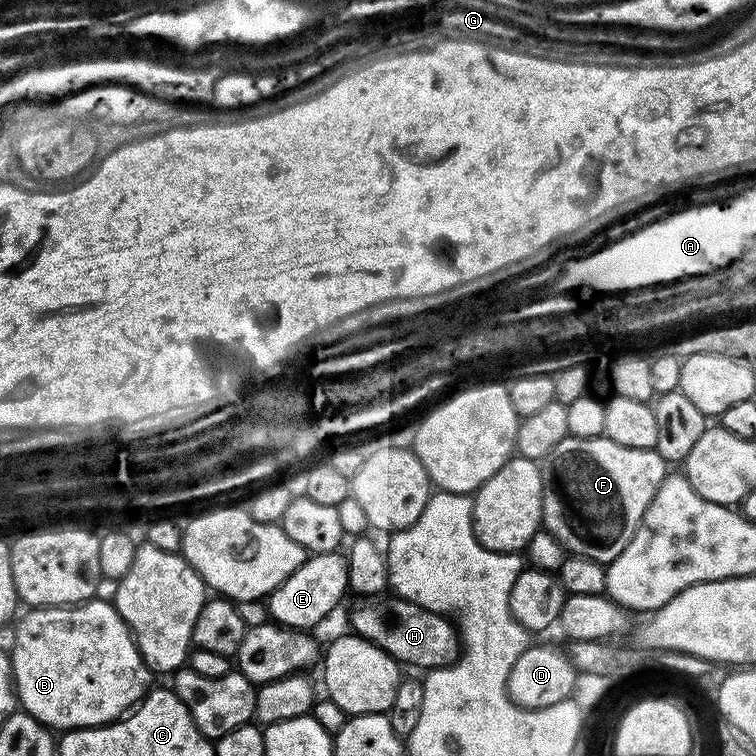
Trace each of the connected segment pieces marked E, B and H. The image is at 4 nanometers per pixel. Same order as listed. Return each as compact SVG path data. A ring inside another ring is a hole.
M318 552L309 555L282 586L275 588L271 596L267 597L268 612L273 621L284 625L285 628L312 630L315 624L320 624L340 604L348 586L348 558L347 555L335 552Z
M93 598L84 601L82 604L73 604L62 608L32 608L24 617L19 617L20 625L16 628L16 637L12 640L10 647L10 663L12 666L12 679L18 697L18 704L23 711L28 712L38 722L53 730L71 730L74 728L101 728L103 724L111 724L132 711L153 687L153 673L148 664L142 658L142 654L136 645L136 639L132 637L132 629L120 617L115 603L108 604L101 598Z
M395 594L364 598L356 603L360 604L352 608L351 631L362 639L377 644L401 665L413 664L416 668L431 670L447 668L461 659L462 640L458 635L457 625L447 615L426 610L414 602L400 599Z

